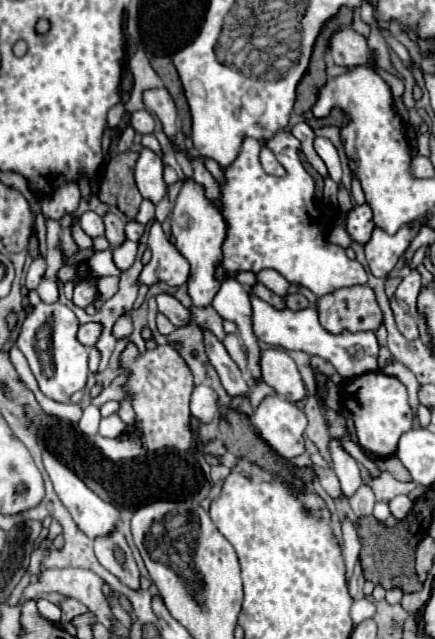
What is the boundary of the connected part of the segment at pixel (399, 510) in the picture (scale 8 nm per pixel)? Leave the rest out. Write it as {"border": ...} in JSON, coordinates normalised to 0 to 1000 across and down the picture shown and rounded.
{"border":[[[915,775],[897,784],[897,800],[910,812],[929,812],[949,795],[949,786],[933,775]]]}

